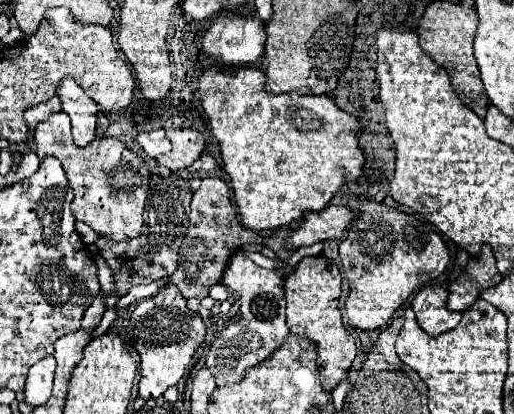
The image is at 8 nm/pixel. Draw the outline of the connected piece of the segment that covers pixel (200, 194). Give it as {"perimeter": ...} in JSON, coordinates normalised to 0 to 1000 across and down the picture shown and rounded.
{"perimeter":[[[401,425],[401,430],[393,430],[389,454],[374,473],[370,541],[366,541],[366,560],[362,560],[354,599],[350,599],[350,628],[346,628],[342,657],[327,671],[315,671],[315,676],[304,676],[292,686],[257,691],[245,713],[233,717],[224,746],[232,751],[261,729],[268,732],[300,715],[323,686],[339,686],[358,720],[397,720],[397,715],[405,715],[405,700],[416,686],[424,686],[424,671],[432,667],[432,652],[440,647],[440,633],[447,628],[447,618],[475,589],[506,589],[506,585],[510,585],[510,570],[502,570],[490,556],[479,556],[467,541],[463,517],[447,483],[447,459],[444,459],[440,440],[420,425]]]}

